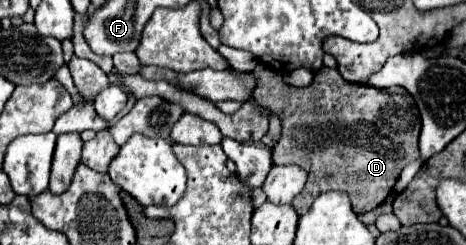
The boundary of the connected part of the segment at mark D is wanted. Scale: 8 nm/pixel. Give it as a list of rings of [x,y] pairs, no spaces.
[[[263,63],[257,65],[253,75],[259,81],[257,89],[253,91],[257,93],[257,103],[265,107],[269,113],[279,115],[281,127],[283,127],[281,139],[273,151],[273,163],[275,165],[301,165],[301,169],[305,169],[309,175],[303,193],[293,201],[293,207],[299,215],[305,215],[311,207],[311,203],[307,203],[307,197],[313,199],[319,193],[325,193],[331,189],[345,191],[357,215],[373,211],[393,191],[393,185],[401,169],[419,157],[417,139],[419,139],[419,129],[421,129],[421,117],[419,117],[413,97],[403,87],[375,89],[369,85],[349,83],[341,77],[337,69],[329,69],[329,67],[321,67],[315,73],[313,83],[303,89],[283,83],[281,75],[265,67]]]

